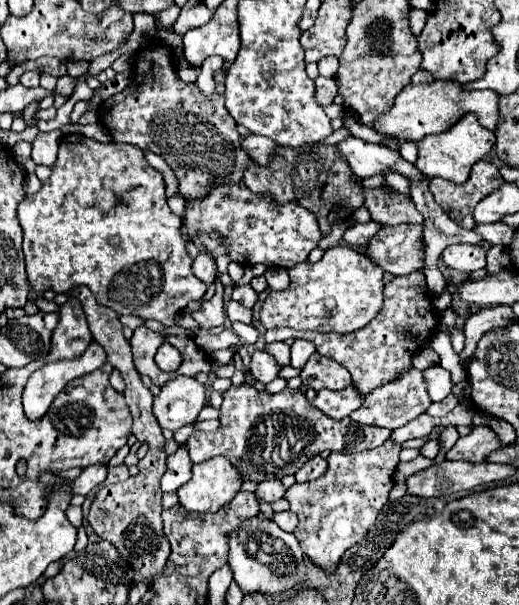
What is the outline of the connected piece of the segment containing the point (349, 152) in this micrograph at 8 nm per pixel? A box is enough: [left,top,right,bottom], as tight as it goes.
[338,136,426,182]

